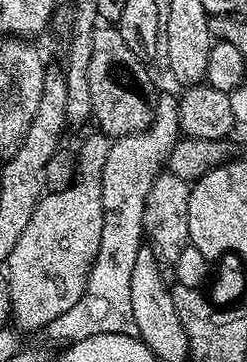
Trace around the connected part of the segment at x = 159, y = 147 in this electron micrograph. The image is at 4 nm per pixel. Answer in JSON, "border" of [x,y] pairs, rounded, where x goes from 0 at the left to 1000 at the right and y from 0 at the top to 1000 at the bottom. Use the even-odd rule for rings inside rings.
{"border":[[[648,260],[628,276],[628,329],[571,367],[486,373],[425,434],[425,467],[409,478],[409,566],[417,569],[417,630],[409,677],[352,768],[352,796],[336,818],[279,854],[215,887],[198,923],[239,953],[283,953],[352,931],[397,925],[547,925],[538,887],[538,831],[522,812],[534,785],[538,732],[555,699],[583,680],[579,602],[587,555],[619,500],[664,470],[700,401],[725,392],[733,365],[721,329],[725,285],[713,265]]]}

